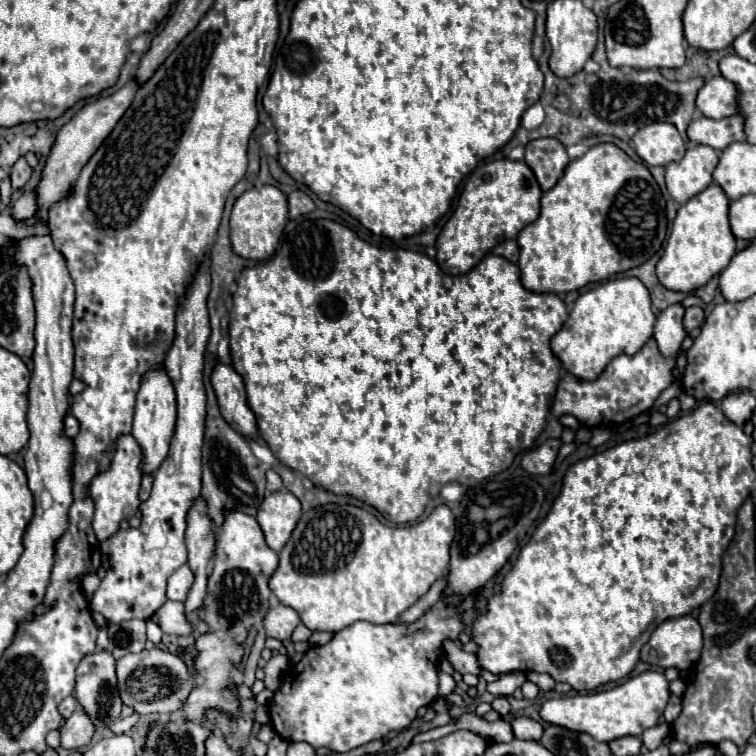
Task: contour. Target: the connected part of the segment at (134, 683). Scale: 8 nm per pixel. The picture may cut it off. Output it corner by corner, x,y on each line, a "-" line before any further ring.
149,647
137,655
125,655
117,661
117,679
119,693
125,705
129,705
139,715
145,713
163,713
169,715
181,707
189,691
195,685
195,675
179,657
159,649

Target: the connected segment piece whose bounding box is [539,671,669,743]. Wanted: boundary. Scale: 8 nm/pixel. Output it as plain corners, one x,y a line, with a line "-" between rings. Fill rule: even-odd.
645,671
637,677
627,679
611,691
565,695
559,699
549,699
542,705
539,715
551,725
559,725
577,733
589,733
597,741
613,741
625,735
641,735
645,729
655,727
657,719
663,715
665,703
669,699
669,683
663,673

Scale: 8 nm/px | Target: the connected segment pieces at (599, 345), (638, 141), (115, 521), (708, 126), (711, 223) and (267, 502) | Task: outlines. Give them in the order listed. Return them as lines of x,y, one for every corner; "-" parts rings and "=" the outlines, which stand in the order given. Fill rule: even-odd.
611,279
585,291
573,305
569,319
551,339
551,351
577,379
593,381
617,355
635,355
651,339
655,315
645,285
635,279
=
651,123
633,135
635,153
647,165
669,165
681,161
685,155
685,143
679,131
671,123
=
123,435
115,441
115,455
111,461
109,471
97,475
91,483
91,497
95,501
95,517
93,517
93,531
97,541
103,543
119,531
119,523
123,519
131,519
139,511
139,487
141,487
141,449
133,435
=
737,115
719,119
719,121
713,121
707,117
697,117
687,127
687,137
695,145
707,145
707,147
713,147
715,151
723,151
729,143
745,141
743,119
=
711,183
705,191
691,197
685,205
679,207
667,247
657,263
657,279
663,287
679,293
691,293
707,285
713,275
721,273
727,267
737,247
735,237
729,229
727,209
729,199
715,183
=
289,491
269,493
257,513
257,523
263,529
265,543
273,551
281,551
287,539
291,537
301,515
299,499

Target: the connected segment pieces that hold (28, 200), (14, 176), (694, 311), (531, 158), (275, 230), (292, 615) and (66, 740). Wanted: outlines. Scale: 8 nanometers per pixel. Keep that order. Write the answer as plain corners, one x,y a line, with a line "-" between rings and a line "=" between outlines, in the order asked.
23,193
19,197
19,201
13,205
13,219
29,219
35,215
35,209
37,209
37,201
35,201
35,193
=
21,157
15,165
13,165
13,169
11,169
11,185
15,187
15,189
23,189
25,185
27,185
27,181
31,179
31,167
27,165
27,161
=
687,307
687,309
685,309
685,319
683,319
685,331
691,333
691,331
695,331
701,323
703,323
703,309
701,309
701,307
=
553,137
535,139
525,147
525,163
533,169
539,187
543,191
549,191
565,173
569,155
565,147
=
263,185
261,189
249,189
237,197
231,213
231,245
235,255
253,261
265,261
275,253
281,231
287,223
287,197
273,185
=
279,603
277,607
269,609
269,613
265,615
263,625
265,625
267,637
275,637
279,641
285,641
285,639
291,637
293,629
299,625
299,621
301,619
299,619
297,611
293,611
291,607
=
77,707
73,711
73,715
59,729
59,733
61,733
61,747
69,749
69,751
77,751
77,749
85,747
91,741
93,731
95,729
93,729
91,721
81,711
81,707

